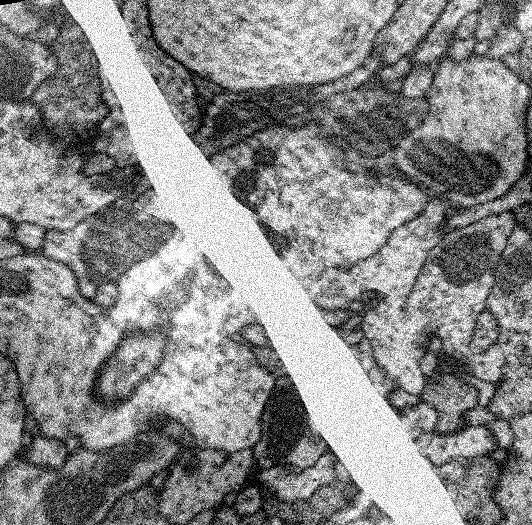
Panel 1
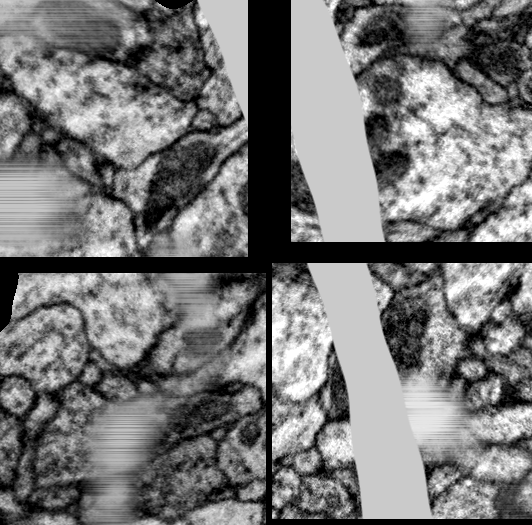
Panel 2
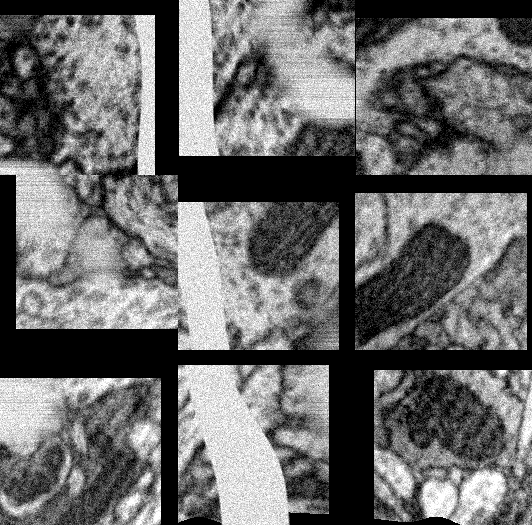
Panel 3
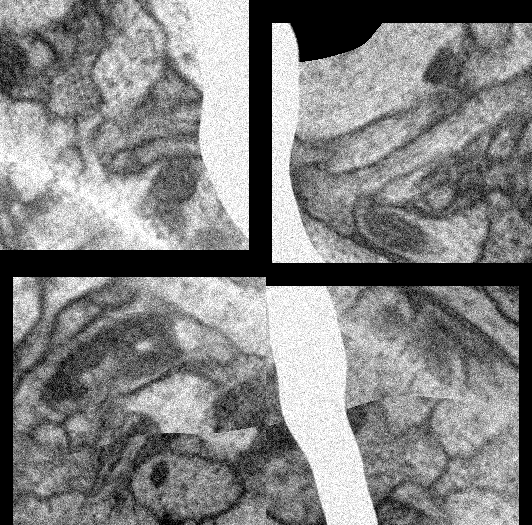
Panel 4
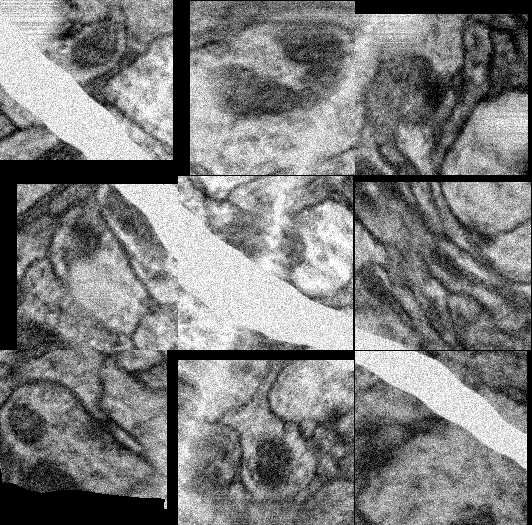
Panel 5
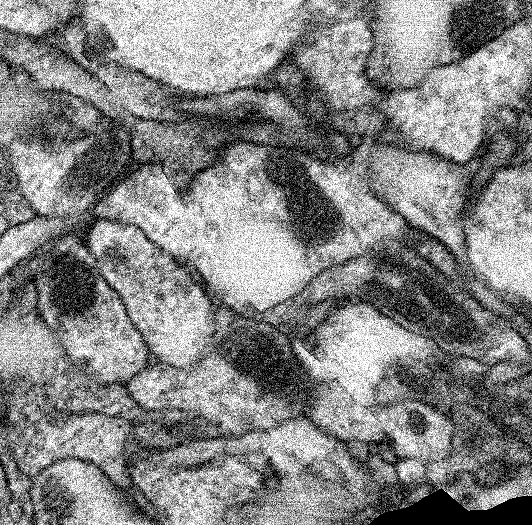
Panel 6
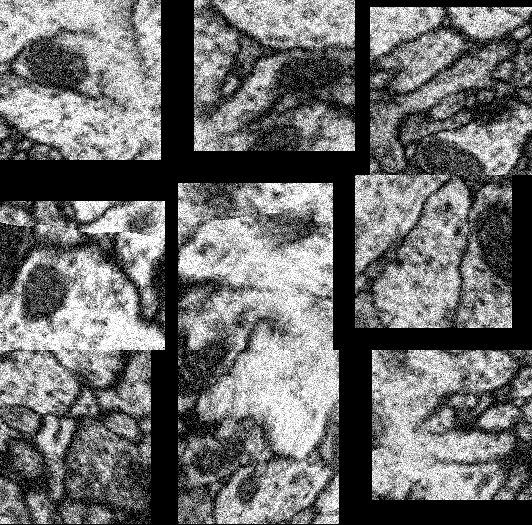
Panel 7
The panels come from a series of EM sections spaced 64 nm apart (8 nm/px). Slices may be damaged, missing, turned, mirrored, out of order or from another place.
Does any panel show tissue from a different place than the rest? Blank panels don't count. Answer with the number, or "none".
3

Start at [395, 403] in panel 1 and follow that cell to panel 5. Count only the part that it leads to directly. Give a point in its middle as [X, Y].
[134, 357]

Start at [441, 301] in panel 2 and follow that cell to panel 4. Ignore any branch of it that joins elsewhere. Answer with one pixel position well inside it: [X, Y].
[290, 464]

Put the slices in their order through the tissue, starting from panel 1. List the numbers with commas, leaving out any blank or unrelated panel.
1, 2, 7, 6, 4, 5

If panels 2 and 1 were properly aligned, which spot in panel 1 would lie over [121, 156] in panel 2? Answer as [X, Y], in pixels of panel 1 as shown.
[47, 224]

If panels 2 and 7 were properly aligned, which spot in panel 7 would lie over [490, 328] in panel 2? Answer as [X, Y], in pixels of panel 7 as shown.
[478, 361]

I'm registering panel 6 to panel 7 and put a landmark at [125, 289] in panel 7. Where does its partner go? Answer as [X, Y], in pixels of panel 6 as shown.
[468, 216]

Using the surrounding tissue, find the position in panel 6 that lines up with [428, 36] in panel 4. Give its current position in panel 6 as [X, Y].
[115, 10]

